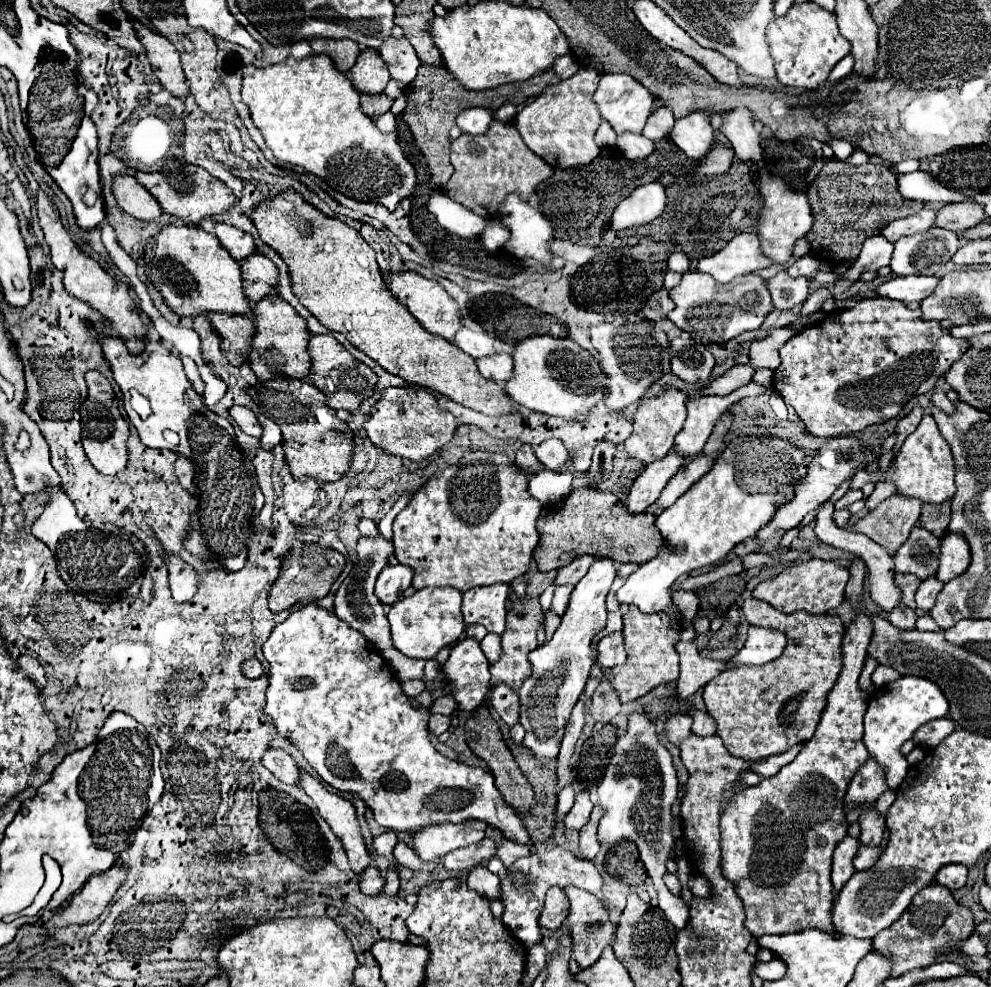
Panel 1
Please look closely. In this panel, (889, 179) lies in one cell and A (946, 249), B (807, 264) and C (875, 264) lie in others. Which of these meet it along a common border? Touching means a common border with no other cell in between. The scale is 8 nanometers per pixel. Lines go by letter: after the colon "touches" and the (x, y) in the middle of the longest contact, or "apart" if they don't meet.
A: apart
B: touches (815, 255)
C: touches (862, 245)

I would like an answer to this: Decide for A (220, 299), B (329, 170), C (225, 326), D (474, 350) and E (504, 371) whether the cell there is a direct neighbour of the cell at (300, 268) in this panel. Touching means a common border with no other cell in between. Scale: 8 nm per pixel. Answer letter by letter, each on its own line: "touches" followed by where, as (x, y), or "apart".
A: apart
B: apart
C: apart
D: touches (464, 351)
E: touches (482, 374)

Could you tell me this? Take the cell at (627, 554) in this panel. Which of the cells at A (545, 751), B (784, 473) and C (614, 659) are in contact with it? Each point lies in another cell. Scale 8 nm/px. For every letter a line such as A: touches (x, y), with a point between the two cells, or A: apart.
A: touches (610, 558)
B: touches (662, 540)
C: apart

